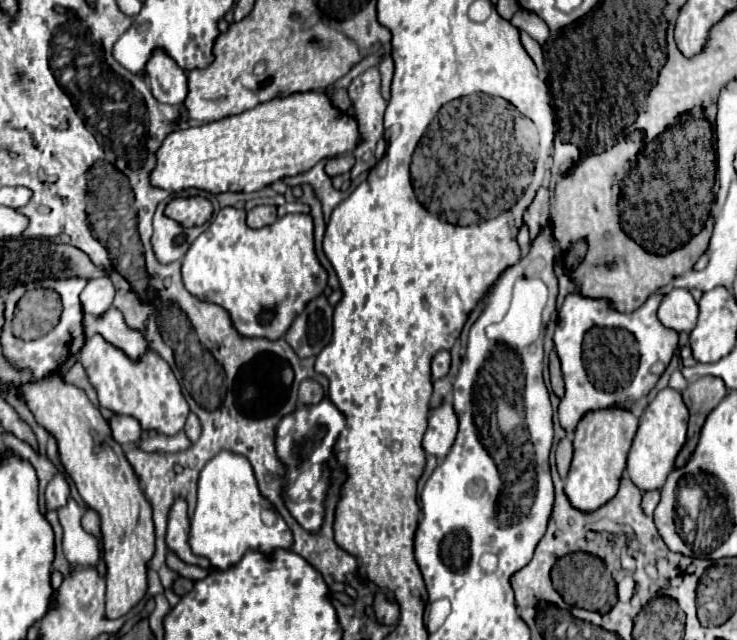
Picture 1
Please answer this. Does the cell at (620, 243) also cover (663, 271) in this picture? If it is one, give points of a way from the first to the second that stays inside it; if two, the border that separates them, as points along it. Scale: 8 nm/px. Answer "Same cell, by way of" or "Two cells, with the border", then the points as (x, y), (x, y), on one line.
Same cell, by way of (639, 257)

